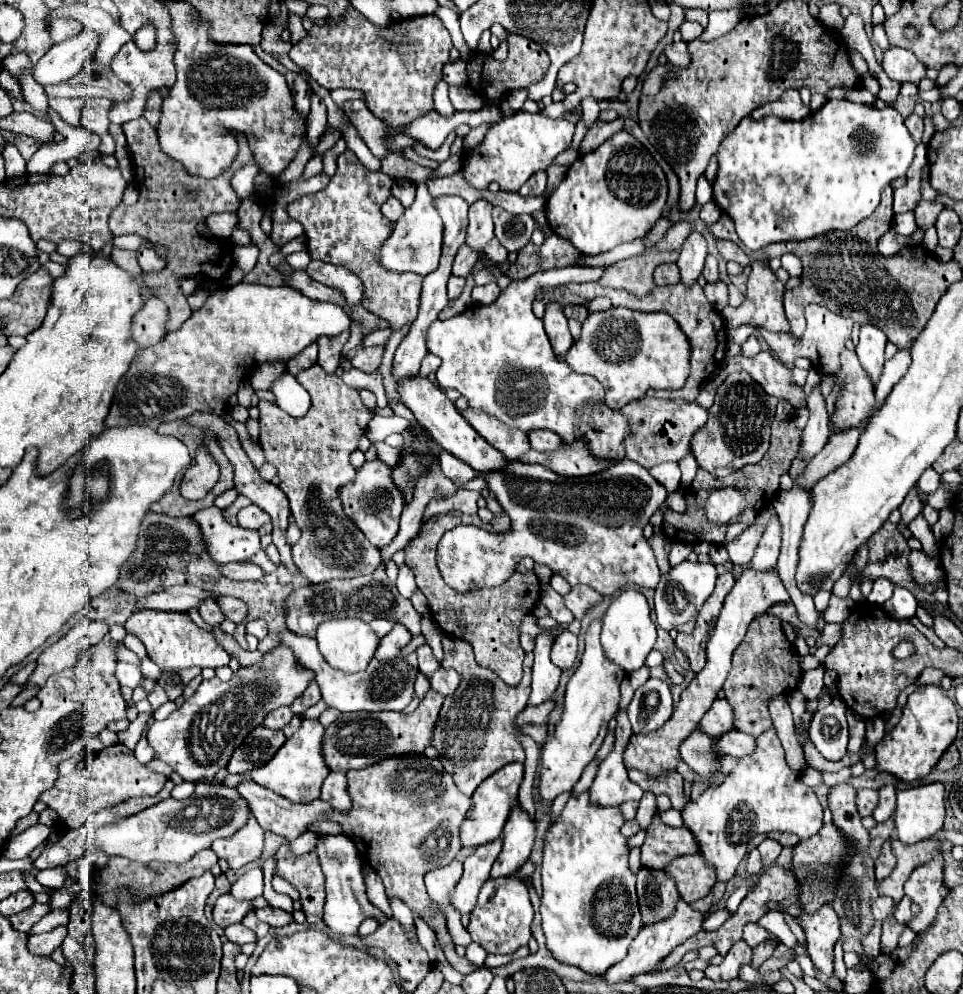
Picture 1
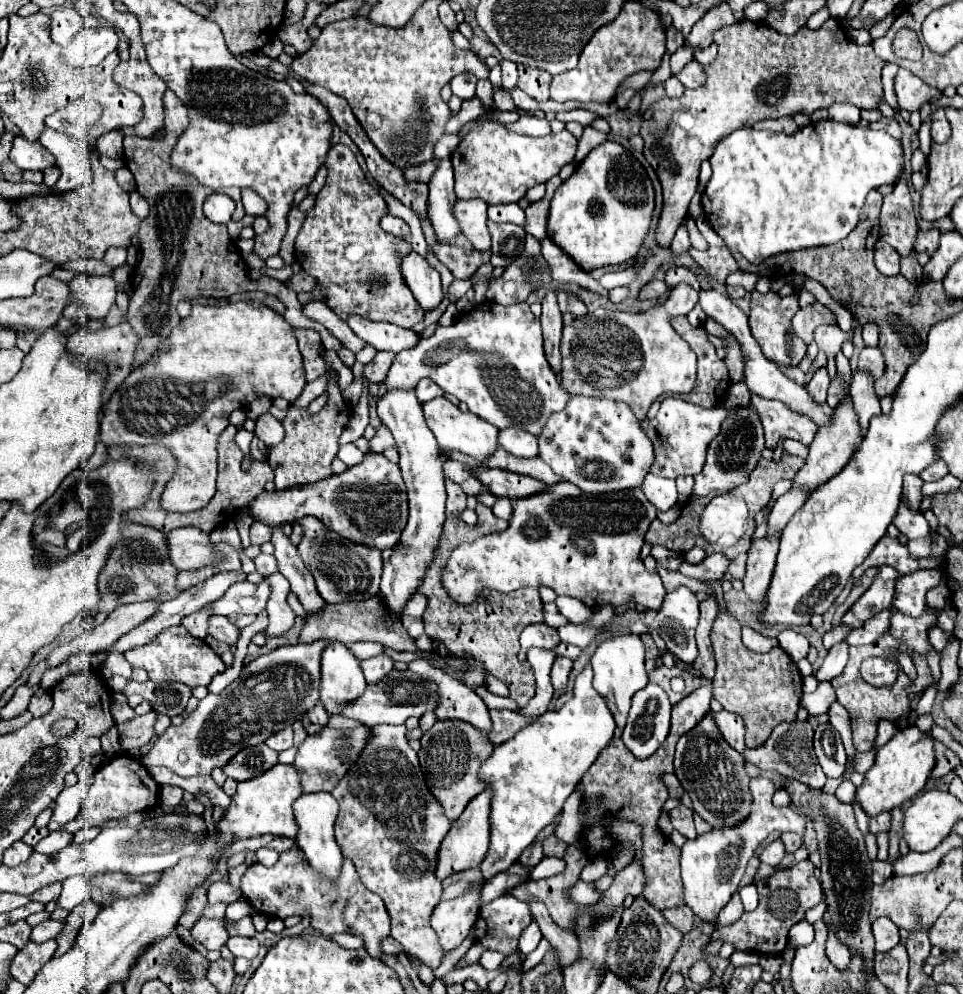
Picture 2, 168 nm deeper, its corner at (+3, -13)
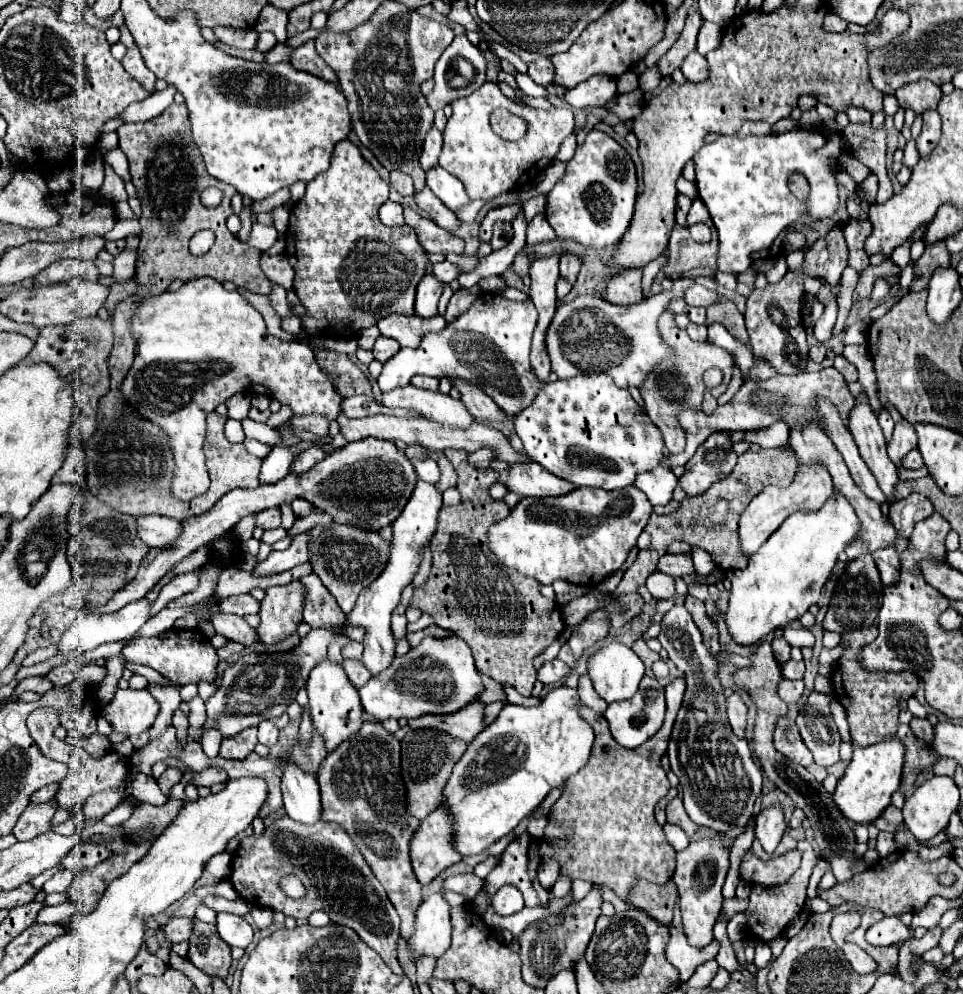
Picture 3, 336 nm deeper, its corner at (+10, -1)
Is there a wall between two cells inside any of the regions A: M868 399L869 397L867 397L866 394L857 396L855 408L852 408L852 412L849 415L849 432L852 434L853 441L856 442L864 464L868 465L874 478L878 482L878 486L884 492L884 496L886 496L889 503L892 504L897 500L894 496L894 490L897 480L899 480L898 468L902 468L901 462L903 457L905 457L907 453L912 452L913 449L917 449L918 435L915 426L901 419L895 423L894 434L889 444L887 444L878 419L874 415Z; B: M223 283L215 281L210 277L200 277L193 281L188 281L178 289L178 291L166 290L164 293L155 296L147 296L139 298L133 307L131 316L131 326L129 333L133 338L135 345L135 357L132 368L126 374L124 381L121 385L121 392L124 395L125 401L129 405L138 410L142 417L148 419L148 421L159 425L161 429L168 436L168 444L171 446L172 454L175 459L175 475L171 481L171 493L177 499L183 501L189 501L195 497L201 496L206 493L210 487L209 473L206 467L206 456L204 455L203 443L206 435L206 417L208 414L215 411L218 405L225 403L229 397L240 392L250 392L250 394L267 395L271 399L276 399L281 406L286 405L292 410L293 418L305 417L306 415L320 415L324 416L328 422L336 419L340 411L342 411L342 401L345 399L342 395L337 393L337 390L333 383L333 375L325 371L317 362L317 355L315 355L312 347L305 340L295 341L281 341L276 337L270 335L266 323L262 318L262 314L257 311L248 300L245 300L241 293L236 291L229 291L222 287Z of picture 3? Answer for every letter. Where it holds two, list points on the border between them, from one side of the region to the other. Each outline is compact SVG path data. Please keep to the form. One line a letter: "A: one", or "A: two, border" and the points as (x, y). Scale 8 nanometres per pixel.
A: two, border (887, 444), (887, 455), (897, 468)
B: one

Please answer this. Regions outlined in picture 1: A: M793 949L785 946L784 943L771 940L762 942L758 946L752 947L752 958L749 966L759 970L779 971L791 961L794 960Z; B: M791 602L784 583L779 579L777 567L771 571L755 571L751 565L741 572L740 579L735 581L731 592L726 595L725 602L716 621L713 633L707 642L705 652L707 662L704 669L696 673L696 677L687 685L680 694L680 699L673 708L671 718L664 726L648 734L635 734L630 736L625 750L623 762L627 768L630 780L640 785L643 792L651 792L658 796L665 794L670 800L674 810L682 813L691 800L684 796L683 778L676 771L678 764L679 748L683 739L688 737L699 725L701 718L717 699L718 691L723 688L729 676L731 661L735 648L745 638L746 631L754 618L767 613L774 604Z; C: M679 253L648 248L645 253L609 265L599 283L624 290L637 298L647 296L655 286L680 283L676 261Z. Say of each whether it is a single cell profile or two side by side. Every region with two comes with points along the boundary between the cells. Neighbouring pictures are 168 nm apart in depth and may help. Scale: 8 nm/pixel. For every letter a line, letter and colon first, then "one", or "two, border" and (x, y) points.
A: two, border (776, 942), (776, 947), (771, 955), (761, 964), (759, 969)
B: two, border (627, 771), (631, 768), (638, 769), (651, 776), (659, 776), (667, 771), (675, 771)
C: two, border (674, 263), (663, 262), (654, 269), (652, 276), (655, 285)

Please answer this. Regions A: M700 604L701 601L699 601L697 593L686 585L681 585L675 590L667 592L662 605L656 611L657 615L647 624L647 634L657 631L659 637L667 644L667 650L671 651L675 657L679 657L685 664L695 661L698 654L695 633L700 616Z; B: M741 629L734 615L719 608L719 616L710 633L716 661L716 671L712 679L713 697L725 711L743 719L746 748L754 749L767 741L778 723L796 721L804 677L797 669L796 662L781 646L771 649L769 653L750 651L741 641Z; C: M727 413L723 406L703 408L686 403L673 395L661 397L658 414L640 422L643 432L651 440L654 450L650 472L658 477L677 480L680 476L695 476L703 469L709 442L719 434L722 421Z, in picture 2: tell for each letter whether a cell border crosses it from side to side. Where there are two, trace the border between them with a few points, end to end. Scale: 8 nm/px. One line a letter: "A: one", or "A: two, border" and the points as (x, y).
A: one
B: one
C: one

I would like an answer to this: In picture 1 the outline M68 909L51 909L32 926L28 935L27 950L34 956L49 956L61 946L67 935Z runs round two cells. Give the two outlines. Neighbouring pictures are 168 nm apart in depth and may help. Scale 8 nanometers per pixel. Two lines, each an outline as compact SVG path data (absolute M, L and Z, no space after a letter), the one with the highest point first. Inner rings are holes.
M51 909L44 917L32 926L30 934L50 932L58 926L67 926L69 921L68 909Z
M58 926L50 932L28 935L27 950L34 956L49 956L61 946L67 935L66 926Z

